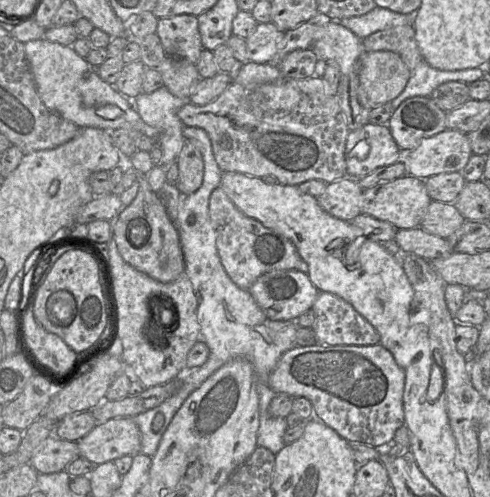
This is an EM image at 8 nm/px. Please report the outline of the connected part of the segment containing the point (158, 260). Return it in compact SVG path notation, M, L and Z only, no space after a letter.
M139 174L139 191L133 202L122 210L112 222L113 240L122 258L136 270L161 283L177 280L185 270L185 260L180 243L180 235L175 223L169 217L158 194L150 187L147 174Z

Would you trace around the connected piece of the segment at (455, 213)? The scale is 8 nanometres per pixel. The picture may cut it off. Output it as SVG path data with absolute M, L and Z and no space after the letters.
M431 201L419 227L429 234L447 239L465 221L453 203Z

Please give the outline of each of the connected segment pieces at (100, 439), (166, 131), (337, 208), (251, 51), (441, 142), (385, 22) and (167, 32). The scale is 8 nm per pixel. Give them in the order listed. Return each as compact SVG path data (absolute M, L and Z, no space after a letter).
M133 417L116 418L97 424L77 444L80 457L100 465L140 453L141 434Z
M164 86L149 94L140 93L131 98L131 101L162 149L160 163L155 166L171 166L186 142L183 135L184 124L178 116L178 111L190 102L190 97L176 97Z
M347 176L327 184L325 191L317 197L319 206L335 218L352 221L362 214L361 198L364 190L358 180Z
M272 22L259 23L255 31L245 38L248 60L255 63L268 63L280 49L285 32Z
M446 129L423 139L399 161L404 163L408 175L428 179L442 173L462 171L472 154L467 134Z
M376 6L364 15L343 18L339 20L339 23L363 40L381 30L401 25L414 25L414 17L415 13L402 14Z
M180 14L158 19L156 34L168 57L185 59L193 64L198 62L204 47L197 16Z

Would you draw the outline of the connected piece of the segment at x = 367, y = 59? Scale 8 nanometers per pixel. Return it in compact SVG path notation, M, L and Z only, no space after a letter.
M392 51L366 52L361 60L359 84L373 109L391 103L406 87L411 71Z

